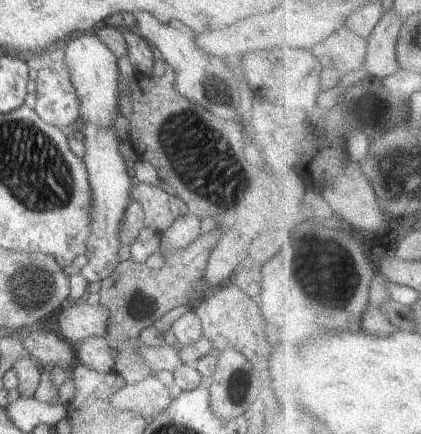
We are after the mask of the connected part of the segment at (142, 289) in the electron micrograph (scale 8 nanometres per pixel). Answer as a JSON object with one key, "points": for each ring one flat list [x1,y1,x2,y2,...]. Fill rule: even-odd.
{"points":[[216,227,207,233,200,234,196,241,190,243,186,249,174,249,174,251,166,251,161,249,160,253,164,256,166,264,161,269,149,268,148,266,140,263,136,263,134,260,126,260,120,262,115,270,109,275,114,280,113,286,109,289,108,295,109,300,102,300,100,296,100,304,106,307,110,312,110,318,108,319,107,333,109,345,119,350,130,341,137,341,142,329,157,325,160,318,168,313,174,307,181,305,190,304,190,300,196,299,197,302,200,300,199,296,202,292,205,292,208,288,203,281,205,274,205,268,207,266,208,257,212,250,218,245,220,237,222,237,224,229,222,227]]}

